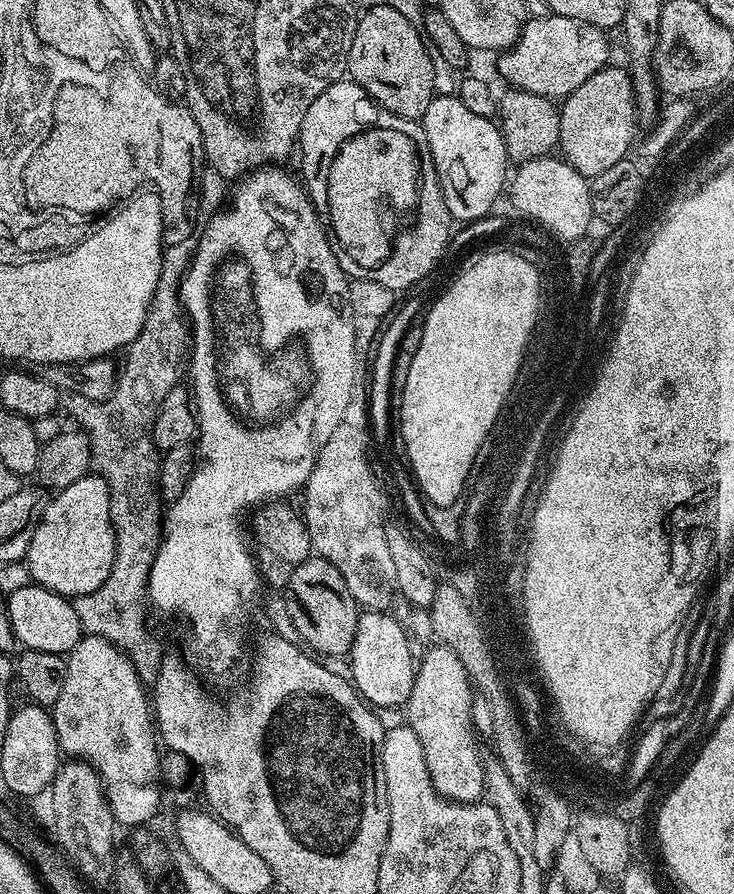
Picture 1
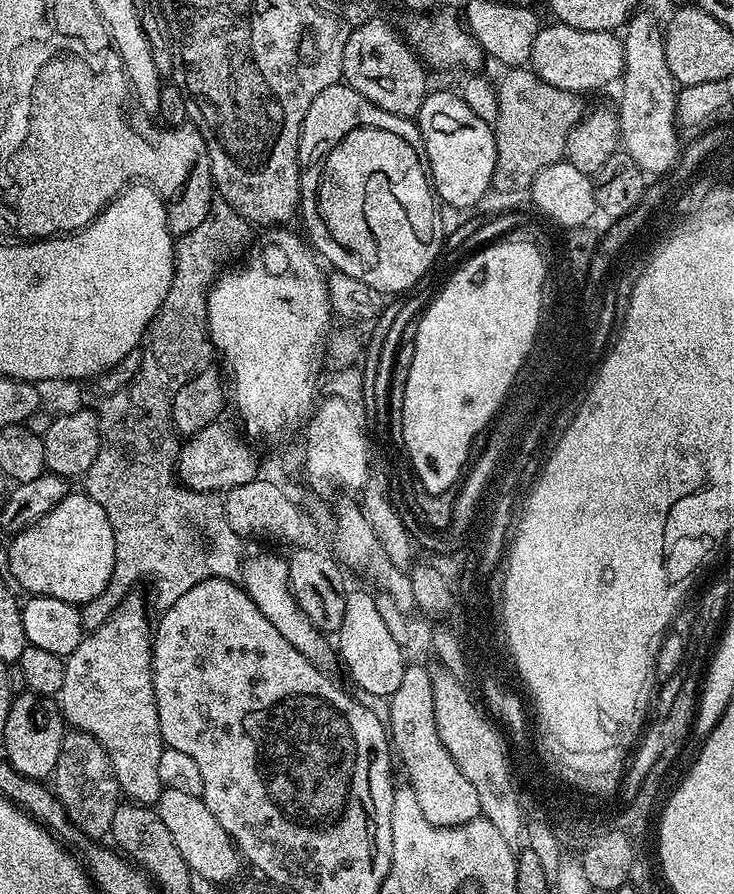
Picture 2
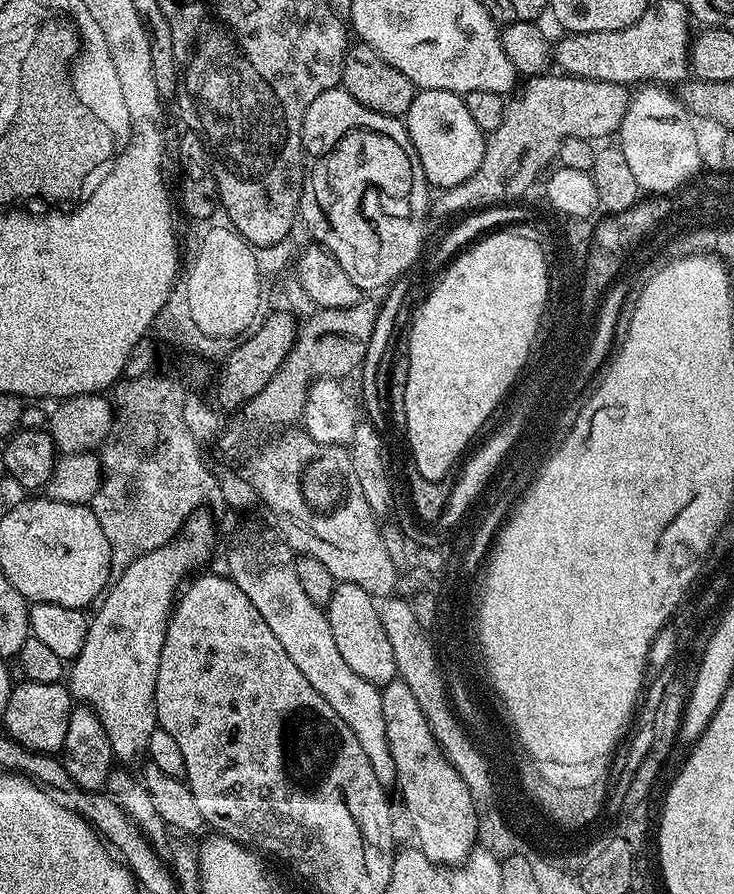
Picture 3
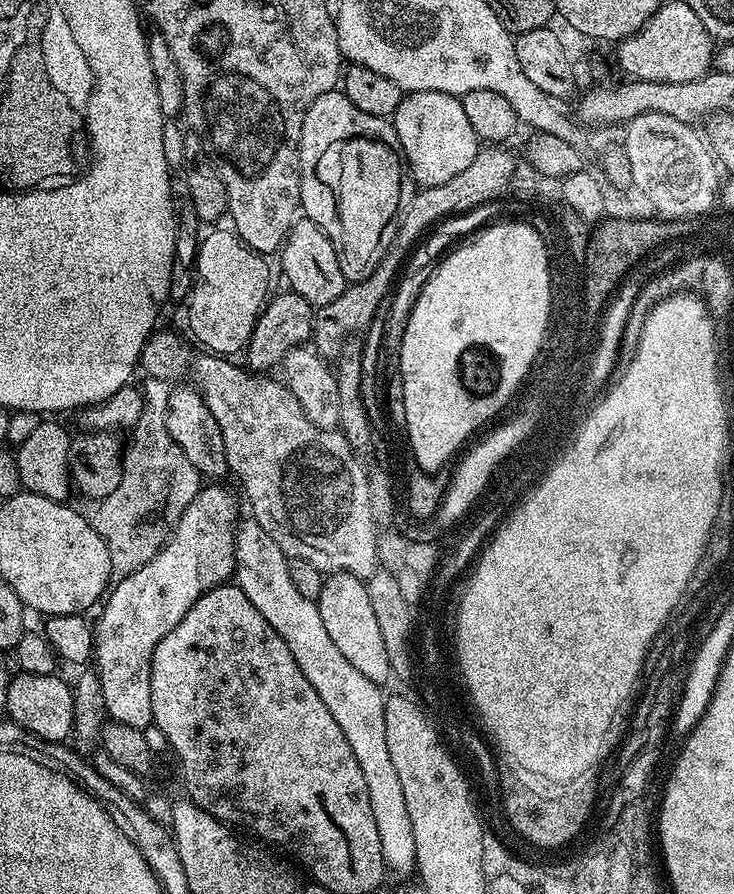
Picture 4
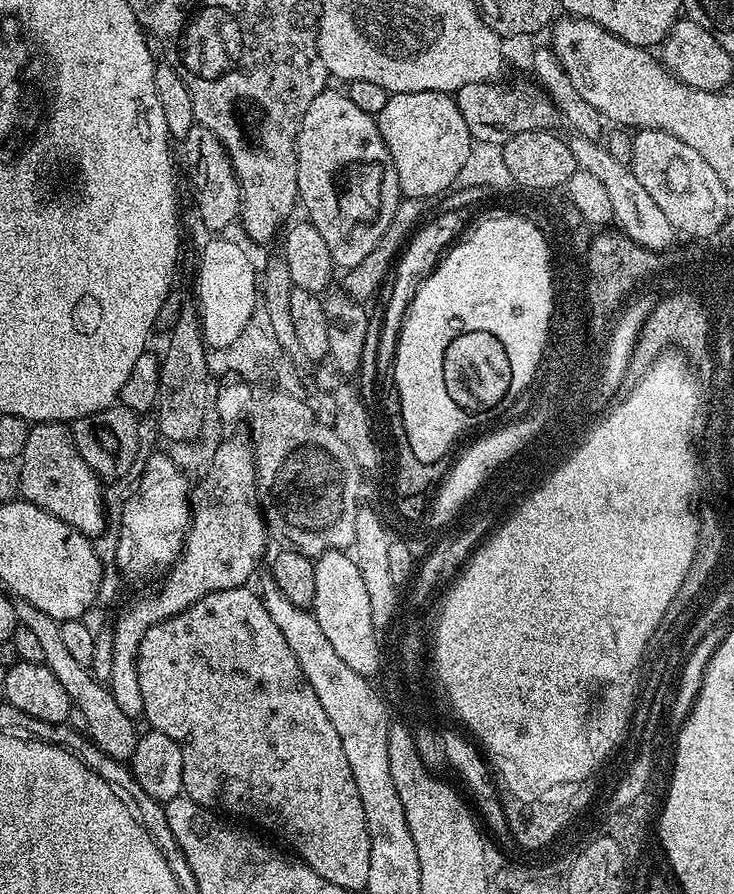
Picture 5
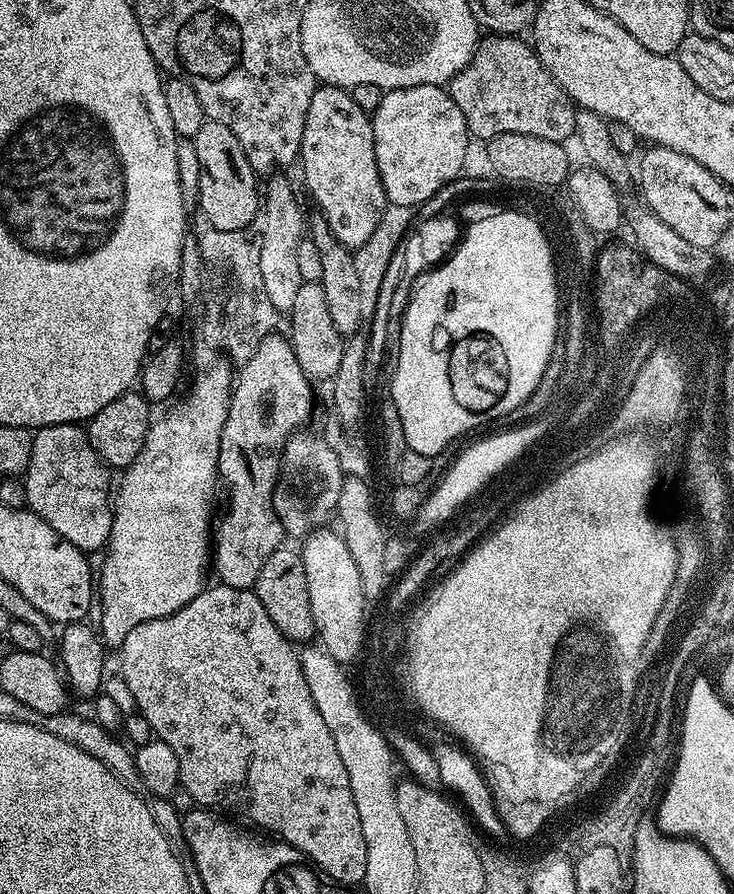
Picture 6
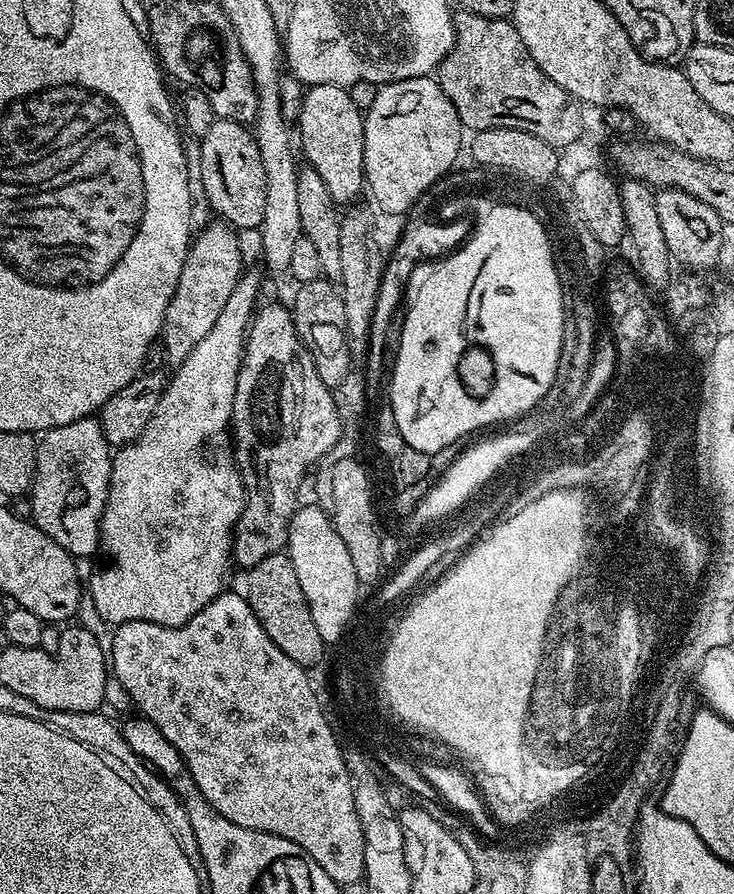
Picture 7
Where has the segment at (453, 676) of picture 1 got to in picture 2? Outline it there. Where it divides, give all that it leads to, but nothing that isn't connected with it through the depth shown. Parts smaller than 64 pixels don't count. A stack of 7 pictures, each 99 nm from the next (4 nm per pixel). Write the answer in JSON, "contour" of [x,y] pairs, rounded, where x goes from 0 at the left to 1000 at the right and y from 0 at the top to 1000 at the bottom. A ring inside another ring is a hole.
{"contour":[[[554,744],[548,764],[534,779],[527,780],[526,787],[526,814],[531,820],[533,836],[544,853],[546,850],[556,862],[554,876],[569,893],[569,902],[575,902],[575,911],[580,911],[580,919],[593,926],[621,926],[625,922],[650,916],[654,913],[651,888],[646,879],[635,875],[635,866],[624,861],[608,834],[602,834],[602,826],[597,826],[597,812],[591,808],[591,774],[583,773],[578,752]]]}

